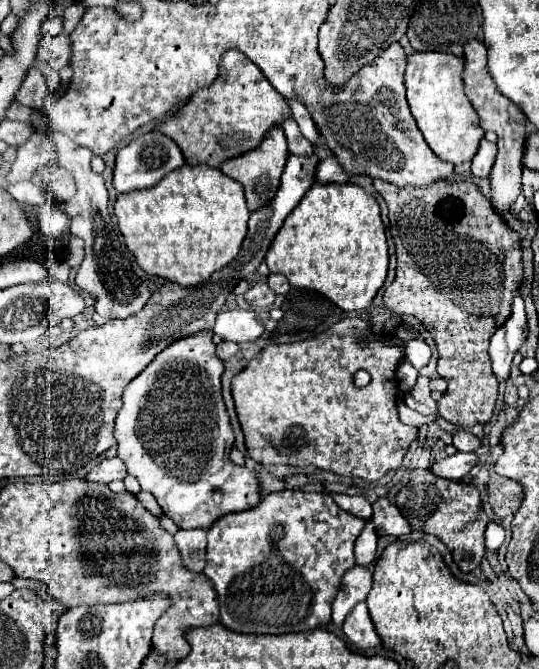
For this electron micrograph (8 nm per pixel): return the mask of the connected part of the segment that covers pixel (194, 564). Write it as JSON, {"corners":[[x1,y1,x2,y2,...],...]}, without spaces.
{"corners":[[177,531,175,533,175,545,181,553,181,561,185,569,193,573,203,573,205,567,205,545,207,537,205,531]]}

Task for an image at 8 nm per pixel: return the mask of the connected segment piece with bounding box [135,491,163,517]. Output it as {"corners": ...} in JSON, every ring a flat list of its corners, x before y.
{"corners":[[139,491,139,493,135,495,135,497,137,497,137,501,139,501,139,503,141,503,141,505,143,505,143,507,145,507,147,511,149,511,149,513,153,513,155,517,161,517,161,515,163,515,161,507,157,505,157,501,155,501,155,497,153,497,151,493,145,493,145,491]]}

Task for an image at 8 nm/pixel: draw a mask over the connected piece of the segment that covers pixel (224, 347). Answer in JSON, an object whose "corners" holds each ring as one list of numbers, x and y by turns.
{"corners":[[221,341,221,343,217,345,217,355,219,355,219,359,221,359,221,361,225,361,225,359,233,357,237,351,239,351,239,345,237,345,237,343]]}

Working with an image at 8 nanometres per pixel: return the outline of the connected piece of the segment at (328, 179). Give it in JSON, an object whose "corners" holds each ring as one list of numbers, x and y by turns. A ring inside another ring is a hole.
{"corners":[[327,157,317,165,317,183,347,183,349,175,341,169,335,157]]}

